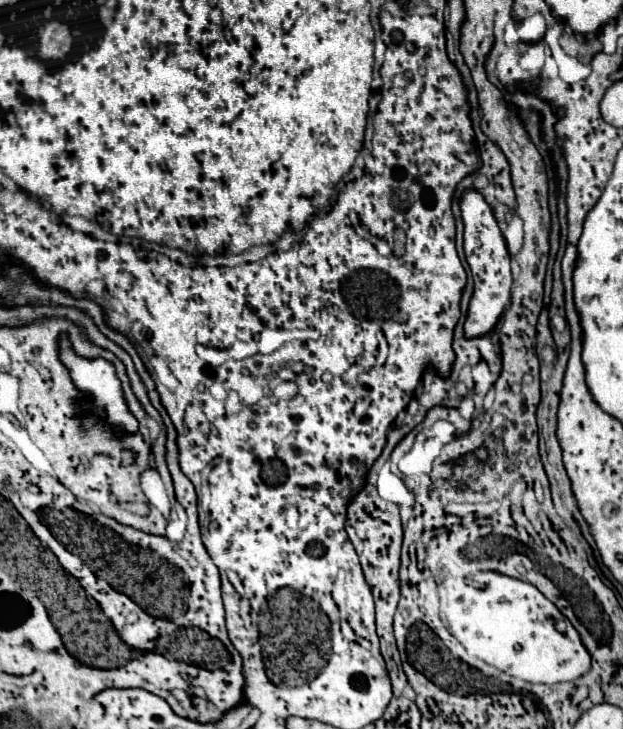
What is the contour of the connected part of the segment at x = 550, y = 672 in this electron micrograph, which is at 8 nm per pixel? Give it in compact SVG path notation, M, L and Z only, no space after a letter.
M478 571L466 579L442 577L446 599L440 619L470 655L528 683L574 681L590 671L590 655L570 621L534 585L502 575Z

